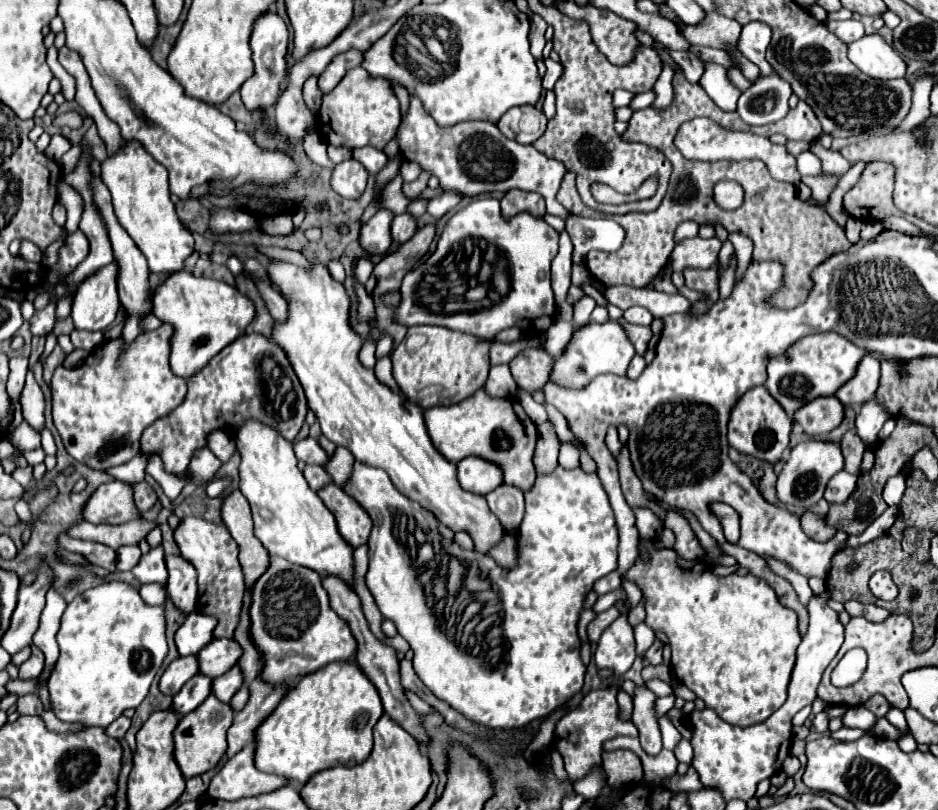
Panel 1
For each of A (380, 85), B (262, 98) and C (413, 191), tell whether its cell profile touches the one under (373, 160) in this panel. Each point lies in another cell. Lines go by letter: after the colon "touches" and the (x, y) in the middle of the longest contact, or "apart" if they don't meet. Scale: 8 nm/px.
A: touches (368, 146)
B: apart
C: apart

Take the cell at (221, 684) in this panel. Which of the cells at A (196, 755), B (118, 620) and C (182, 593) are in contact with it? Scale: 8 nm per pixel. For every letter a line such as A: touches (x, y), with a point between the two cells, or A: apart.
A: touches (219, 700)
B: apart
C: apart

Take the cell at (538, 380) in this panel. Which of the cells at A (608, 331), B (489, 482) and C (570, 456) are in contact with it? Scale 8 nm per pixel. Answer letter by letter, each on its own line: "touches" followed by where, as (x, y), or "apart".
A: touches (550, 369)
B: apart
C: apart

